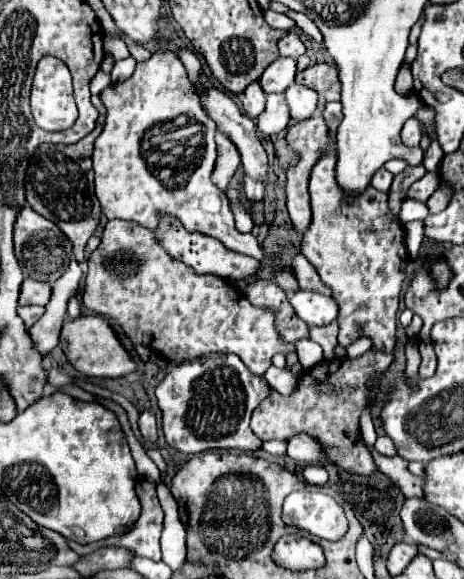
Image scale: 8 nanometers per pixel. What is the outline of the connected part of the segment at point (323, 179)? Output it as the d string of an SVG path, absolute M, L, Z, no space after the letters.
M333 145L311 171L313 217L301 241L301 253L315 267L339 305L339 345L347 347L361 337L369 337L373 349L393 351L399 295L409 265L405 231L387 207L387 193L367 187L363 195L347 199L335 181L335 163Z

